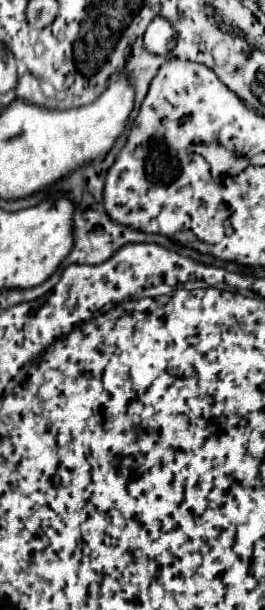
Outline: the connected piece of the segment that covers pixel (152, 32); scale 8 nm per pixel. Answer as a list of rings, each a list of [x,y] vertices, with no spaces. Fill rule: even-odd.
[[[156,17],[144,33],[144,47],[156,55],[168,55],[172,53],[174,45],[176,45],[176,33],[172,25],[164,17]]]

